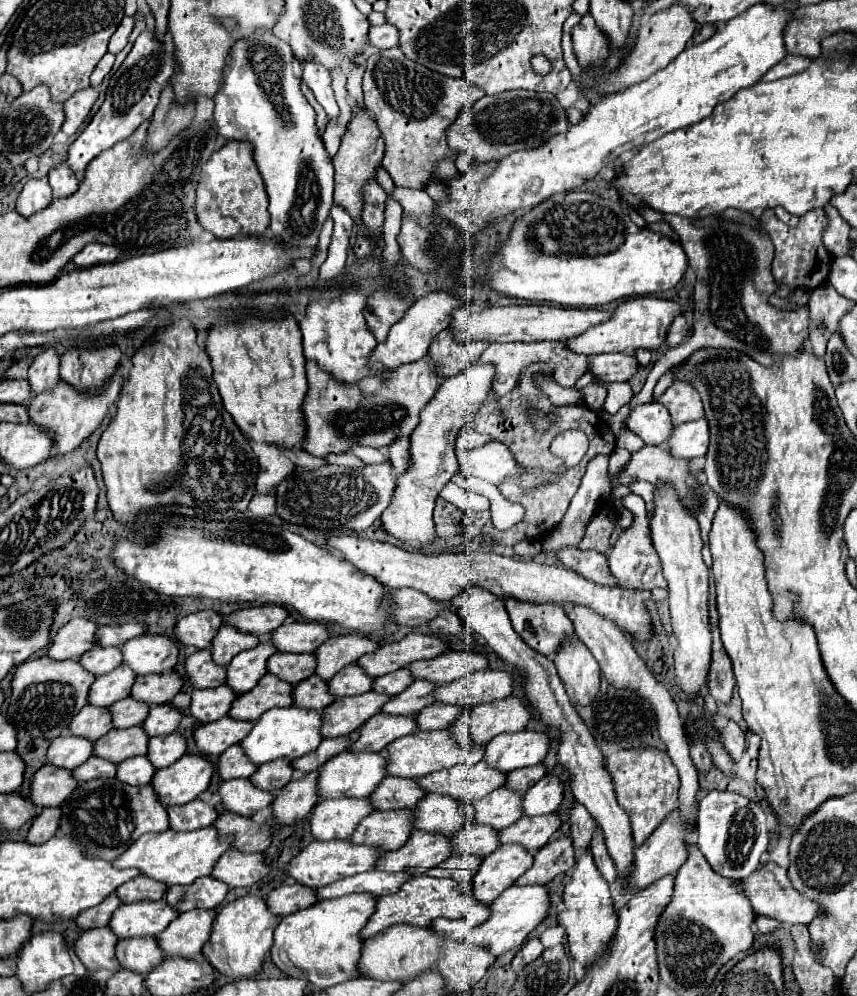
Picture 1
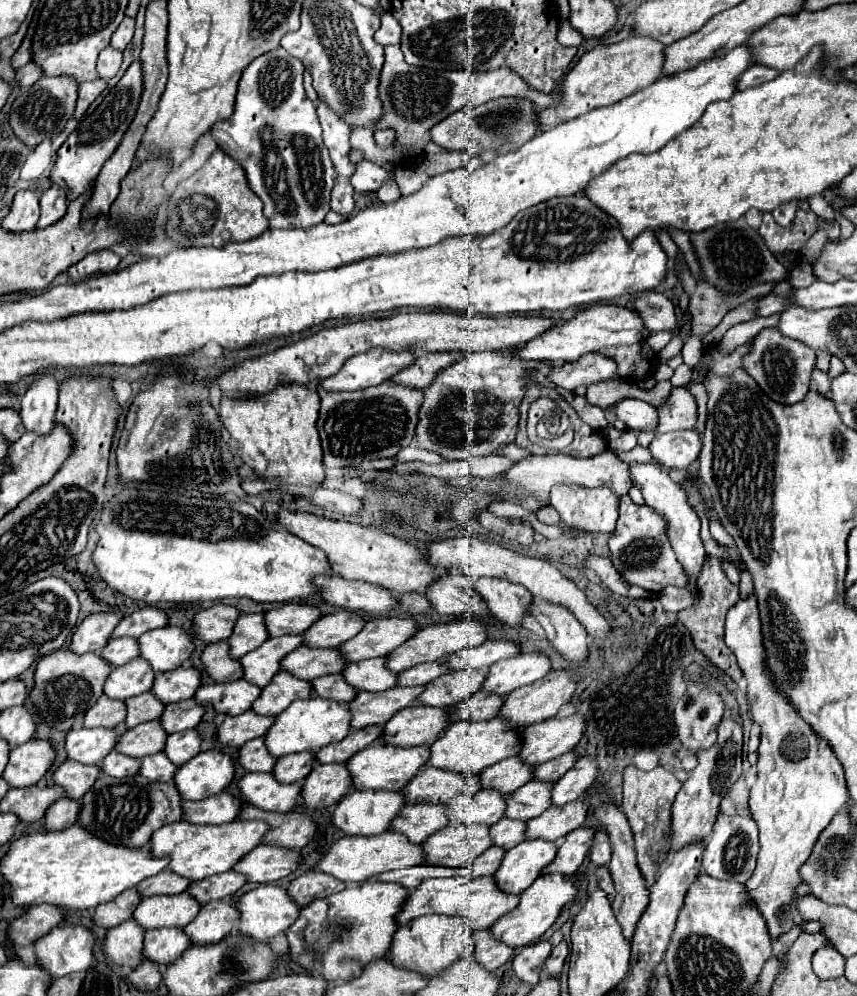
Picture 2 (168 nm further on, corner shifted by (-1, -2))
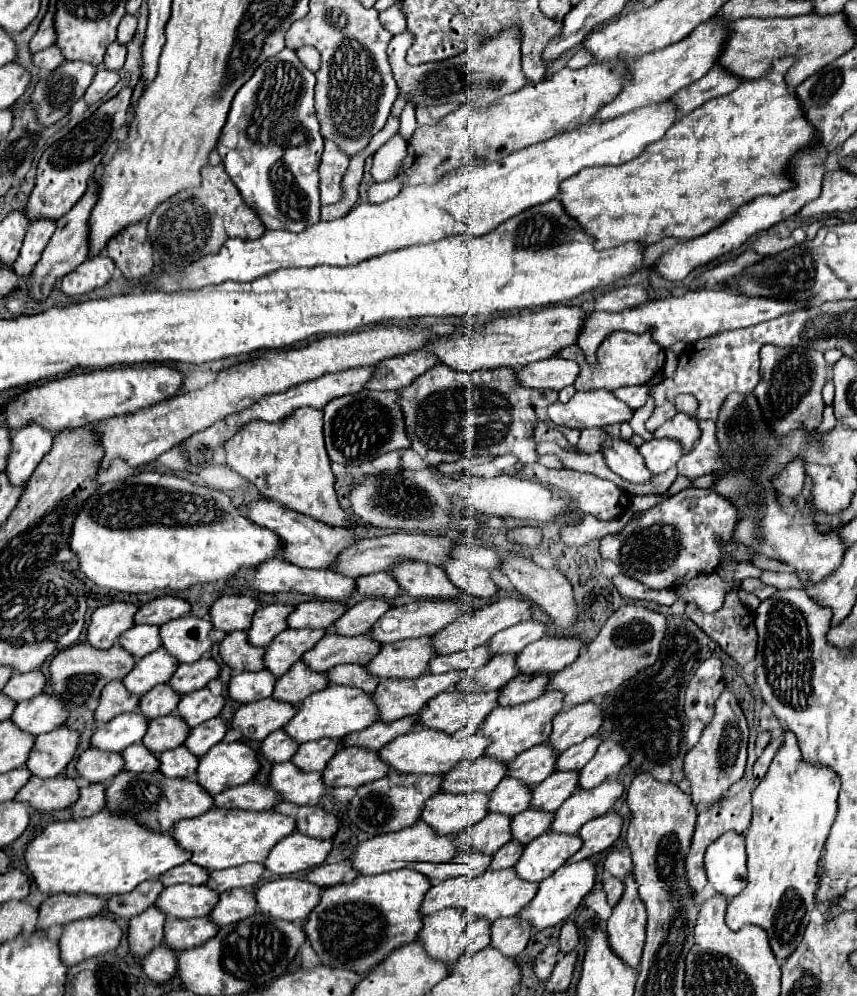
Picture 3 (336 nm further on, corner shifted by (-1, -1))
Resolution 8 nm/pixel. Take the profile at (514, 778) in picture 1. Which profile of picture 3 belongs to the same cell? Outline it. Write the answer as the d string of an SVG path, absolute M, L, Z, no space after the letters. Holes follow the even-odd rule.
M590 736L584 742L564 750L558 756L558 762L556 762L558 768L556 770L582 770L582 766L586 766L592 760L592 756L596 754L600 742L602 740L598 736Z

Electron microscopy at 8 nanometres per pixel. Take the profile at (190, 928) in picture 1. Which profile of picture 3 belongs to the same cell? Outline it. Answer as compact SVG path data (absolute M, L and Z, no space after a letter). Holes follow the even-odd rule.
M236 888L236 890L228 890L228 892L220 894L220 902L216 904L216 908L212 910L210 916L218 926L228 926L232 922L252 916L254 910L256 910L254 892Z

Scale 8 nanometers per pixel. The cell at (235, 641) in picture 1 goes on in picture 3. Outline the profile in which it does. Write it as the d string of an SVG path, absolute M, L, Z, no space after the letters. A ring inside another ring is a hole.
M280 602L258 608L252 618L252 628L248 630L250 644L266 648L282 630L288 628L286 620L292 610L294 610L294 606L286 606Z

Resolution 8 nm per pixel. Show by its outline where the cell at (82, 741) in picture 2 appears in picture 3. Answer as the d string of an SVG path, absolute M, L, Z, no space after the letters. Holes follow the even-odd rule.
M142 712L118 714L106 724L100 724L92 736L92 746L108 752L122 752L126 746L136 744L148 730L148 718Z

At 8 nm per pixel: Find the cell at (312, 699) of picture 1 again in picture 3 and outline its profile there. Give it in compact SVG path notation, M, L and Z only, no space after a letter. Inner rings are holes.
M342 664L336 666L328 672L330 682L332 684L344 684L344 686L358 686L364 692L374 692L376 684L380 682L380 678L374 678L374 674L370 674L366 670L366 666L360 664Z

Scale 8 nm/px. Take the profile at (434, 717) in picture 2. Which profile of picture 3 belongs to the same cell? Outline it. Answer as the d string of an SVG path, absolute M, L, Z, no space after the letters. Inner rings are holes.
M442 692L430 700L420 712L418 720L422 726L442 730L446 734L478 732L486 716L498 706L496 692Z

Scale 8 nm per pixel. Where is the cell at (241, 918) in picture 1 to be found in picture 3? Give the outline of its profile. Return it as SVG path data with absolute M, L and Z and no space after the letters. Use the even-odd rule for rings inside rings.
M276 878L256 890L258 906L264 914L288 922L304 922L320 902L322 888L300 878Z

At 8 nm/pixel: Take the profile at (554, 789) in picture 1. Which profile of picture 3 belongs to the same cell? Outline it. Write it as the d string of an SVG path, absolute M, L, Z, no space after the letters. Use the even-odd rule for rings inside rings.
M604 740L598 746L596 756L580 770L580 788L584 788L584 790L596 788L608 776L618 774L628 762L630 762L630 756L622 744Z

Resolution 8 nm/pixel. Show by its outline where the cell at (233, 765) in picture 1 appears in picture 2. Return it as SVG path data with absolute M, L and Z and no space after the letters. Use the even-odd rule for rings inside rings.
M254 739L238 749L238 763L248 773L266 773L272 771L276 759L266 751L262 739Z

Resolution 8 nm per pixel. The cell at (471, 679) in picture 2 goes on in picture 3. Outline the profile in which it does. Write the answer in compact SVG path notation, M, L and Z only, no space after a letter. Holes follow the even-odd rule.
M502 654L494 656L482 670L476 670L472 678L464 678L458 682L456 690L462 692L492 692L500 690L500 686L506 686L510 678L518 676L518 664L514 654Z

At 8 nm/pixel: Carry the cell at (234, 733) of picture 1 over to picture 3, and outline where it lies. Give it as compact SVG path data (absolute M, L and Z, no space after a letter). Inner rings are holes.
M274 698L242 704L232 720L232 726L242 732L244 740L262 742L268 734L284 728L286 720L292 720L298 712L298 704L280 702Z

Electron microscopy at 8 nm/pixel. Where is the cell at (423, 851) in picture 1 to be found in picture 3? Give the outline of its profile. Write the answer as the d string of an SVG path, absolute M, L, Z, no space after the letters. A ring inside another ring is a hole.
M488 814L478 826L474 826L474 832L462 830L456 834L458 850L464 852L482 852L482 854L496 854L504 844L508 844L510 838L510 816L506 814Z

